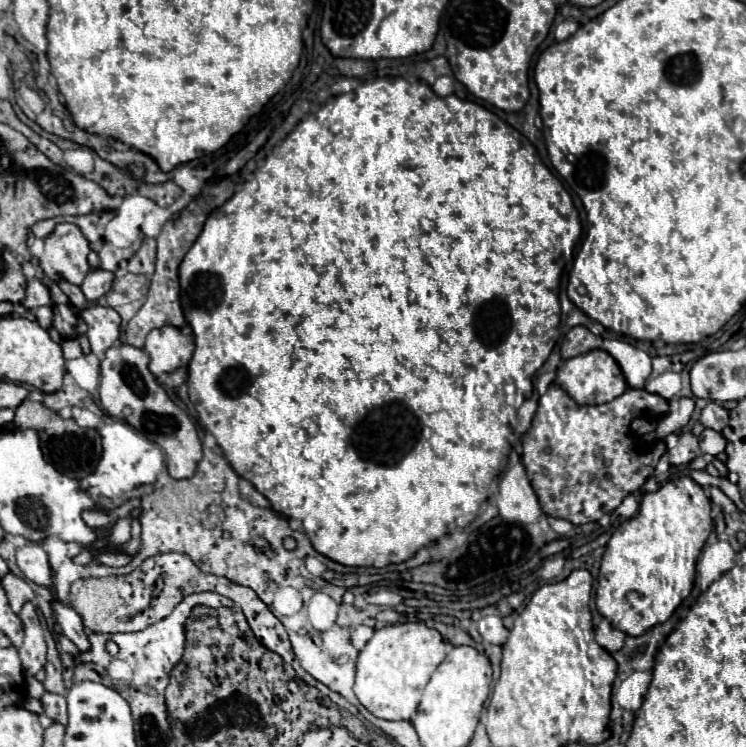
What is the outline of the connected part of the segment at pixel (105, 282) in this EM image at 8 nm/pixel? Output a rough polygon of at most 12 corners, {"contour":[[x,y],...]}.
{"contour":[[94,269],[80,285],[88,301],[104,297],[114,275]]}

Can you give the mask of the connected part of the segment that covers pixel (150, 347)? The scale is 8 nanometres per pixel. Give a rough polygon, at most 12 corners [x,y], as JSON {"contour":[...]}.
{"contour":[[172,325],[148,333],[144,351],[160,377],[188,367],[194,339]]}

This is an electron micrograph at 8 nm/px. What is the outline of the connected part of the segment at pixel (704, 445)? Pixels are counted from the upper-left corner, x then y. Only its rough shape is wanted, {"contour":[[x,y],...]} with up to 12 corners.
{"contour":[[704,429],[700,435],[702,453],[718,455],[726,447],[722,433]]}

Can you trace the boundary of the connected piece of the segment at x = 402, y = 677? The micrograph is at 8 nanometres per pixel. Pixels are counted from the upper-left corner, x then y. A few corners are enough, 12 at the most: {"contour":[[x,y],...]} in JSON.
{"contour":[[424,623],[374,631],[354,693],[410,721],[448,643]]}

